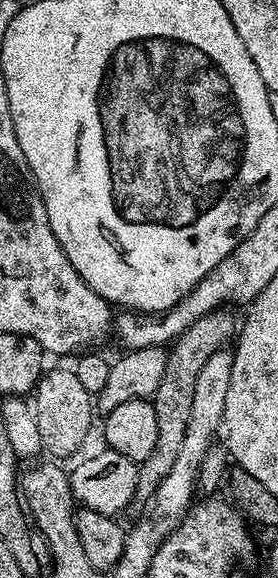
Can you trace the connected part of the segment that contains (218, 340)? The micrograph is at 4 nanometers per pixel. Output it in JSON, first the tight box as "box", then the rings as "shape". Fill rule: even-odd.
{"box":[135,308,238,502],"shape":[[[221,308],[215,312],[210,312],[208,315],[204,315],[192,327],[186,328],[181,336],[174,339],[166,354],[164,376],[160,379],[160,384],[152,398],[153,410],[156,413],[156,423],[158,424],[158,439],[152,454],[148,455],[147,459],[138,465],[137,491],[135,493],[135,500],[137,502],[149,502],[153,498],[156,487],[160,485],[165,475],[168,475],[168,472],[172,471],[172,466],[176,463],[176,456],[179,455],[180,448],[182,448],[184,443],[188,418],[192,413],[193,392],[196,391],[196,378],[200,375],[200,370],[204,367],[204,364],[215,354],[215,351],[227,346],[235,338],[238,321],[230,313],[233,312]]]}

